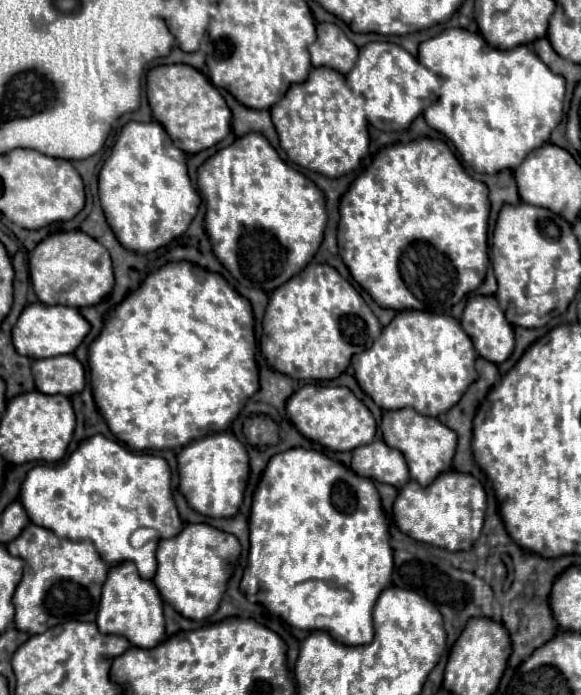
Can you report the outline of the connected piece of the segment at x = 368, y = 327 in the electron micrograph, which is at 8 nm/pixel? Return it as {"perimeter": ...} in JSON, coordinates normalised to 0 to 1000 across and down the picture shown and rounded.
{"perimeter":[[[535,377],[518,394],[466,423],[453,458],[456,483],[449,483],[449,509],[466,532],[508,547],[573,547],[597,532],[608,509],[621,509],[635,501],[635,495],[642,495],[642,489],[656,481],[656,472],[659,469],[628,437],[621,423],[577,386],[566,380]]]}

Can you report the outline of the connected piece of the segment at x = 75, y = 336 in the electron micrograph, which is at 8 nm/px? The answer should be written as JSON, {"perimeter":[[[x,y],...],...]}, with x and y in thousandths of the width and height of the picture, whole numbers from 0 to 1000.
{"perimeter":[[[71,435],[50,437],[26,472],[22,472],[22,498],[36,512],[71,518],[71,515],[88,515],[88,512],[105,512],[105,509],[126,509],[133,498],[143,492],[143,486],[153,478],[153,463],[136,452],[133,443],[119,440],[81,440]]]}

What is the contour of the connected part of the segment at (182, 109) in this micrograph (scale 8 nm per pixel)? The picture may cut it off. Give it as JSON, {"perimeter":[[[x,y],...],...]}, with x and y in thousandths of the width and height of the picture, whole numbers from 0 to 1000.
{"perimeter":[[[294,92],[270,95],[253,106],[253,141],[263,158],[263,170],[291,190],[298,207],[318,222],[339,222],[380,204],[398,190],[398,158],[377,135],[373,161],[373,127],[332,95]]]}

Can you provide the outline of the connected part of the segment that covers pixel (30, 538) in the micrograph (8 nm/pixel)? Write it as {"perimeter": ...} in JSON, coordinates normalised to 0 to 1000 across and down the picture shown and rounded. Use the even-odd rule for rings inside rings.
{"perimeter":[[[50,754],[29,777],[12,783],[12,791],[19,800],[36,800],[53,817],[33,837],[22,858],[26,901],[36,909],[57,915],[119,892],[164,895],[188,814],[170,803],[157,780],[126,780],[115,774],[102,777],[91,765]]]}

